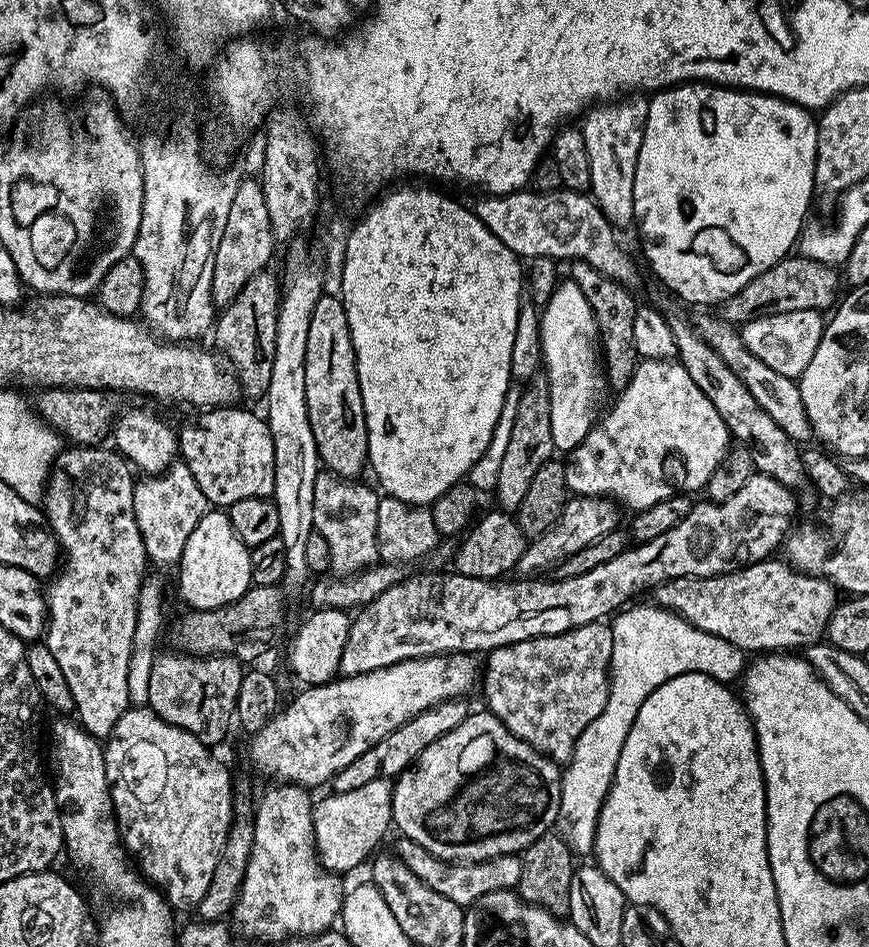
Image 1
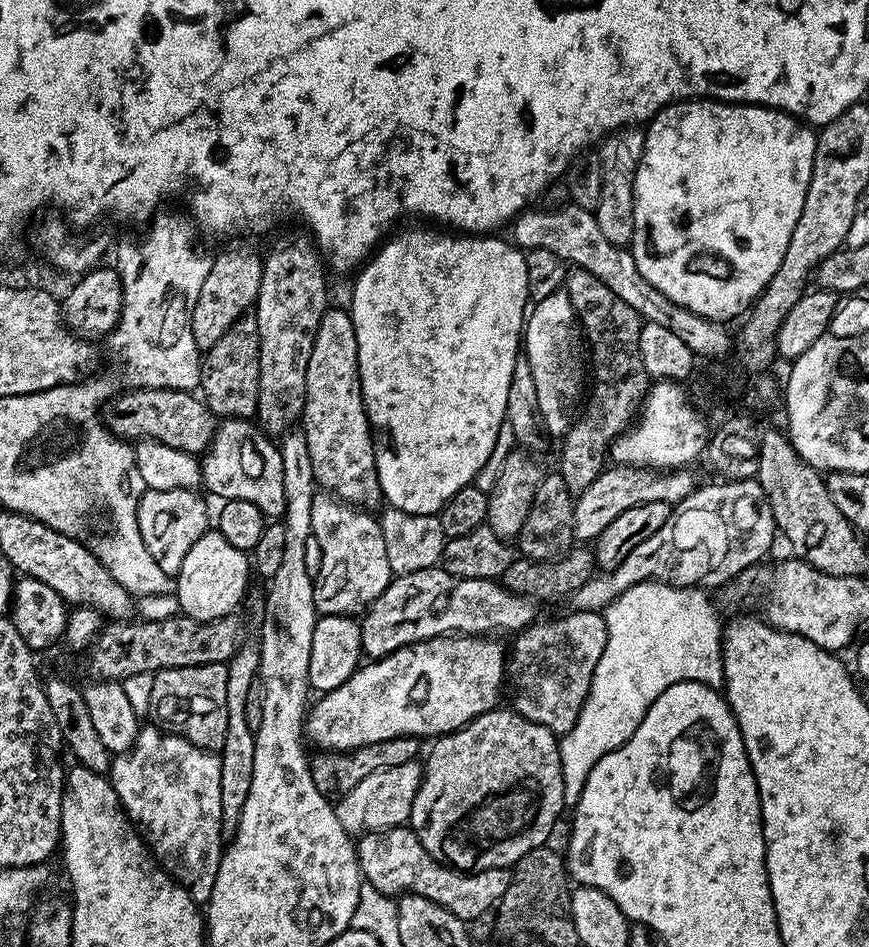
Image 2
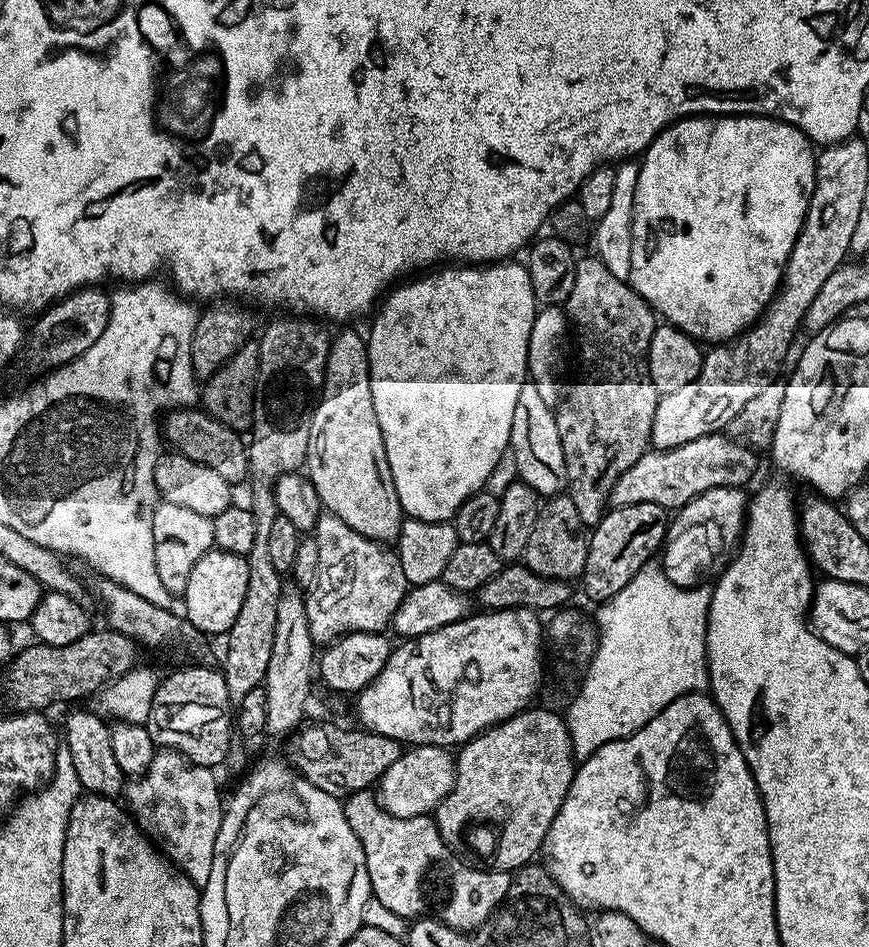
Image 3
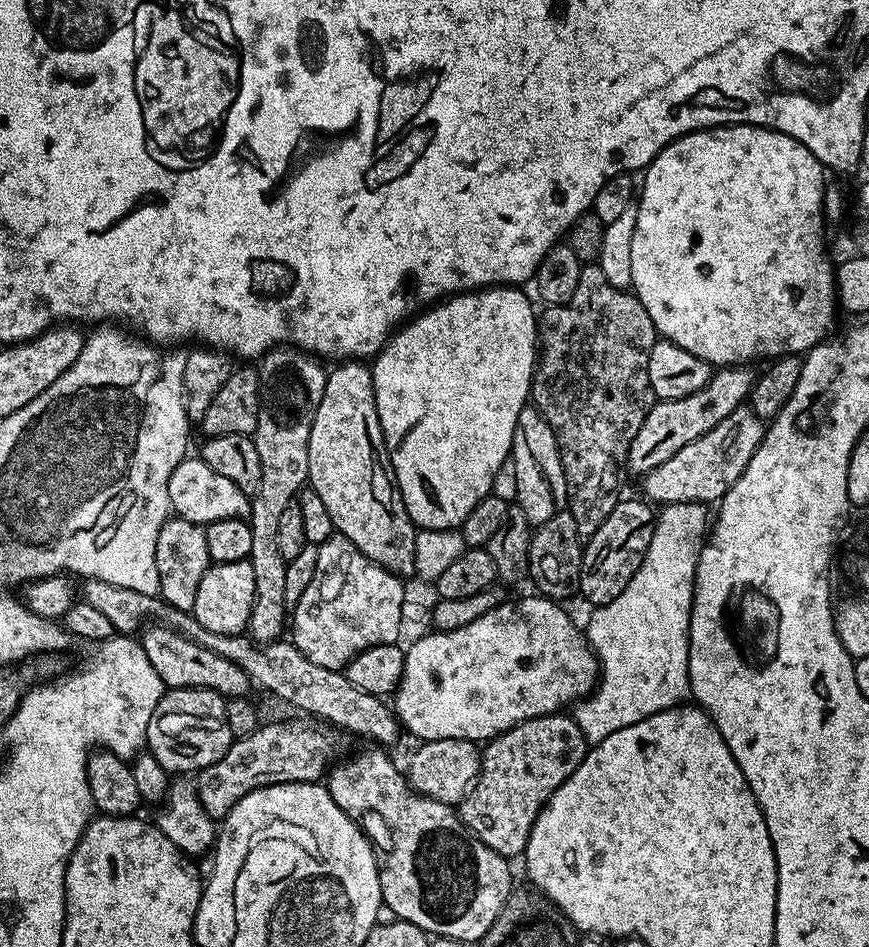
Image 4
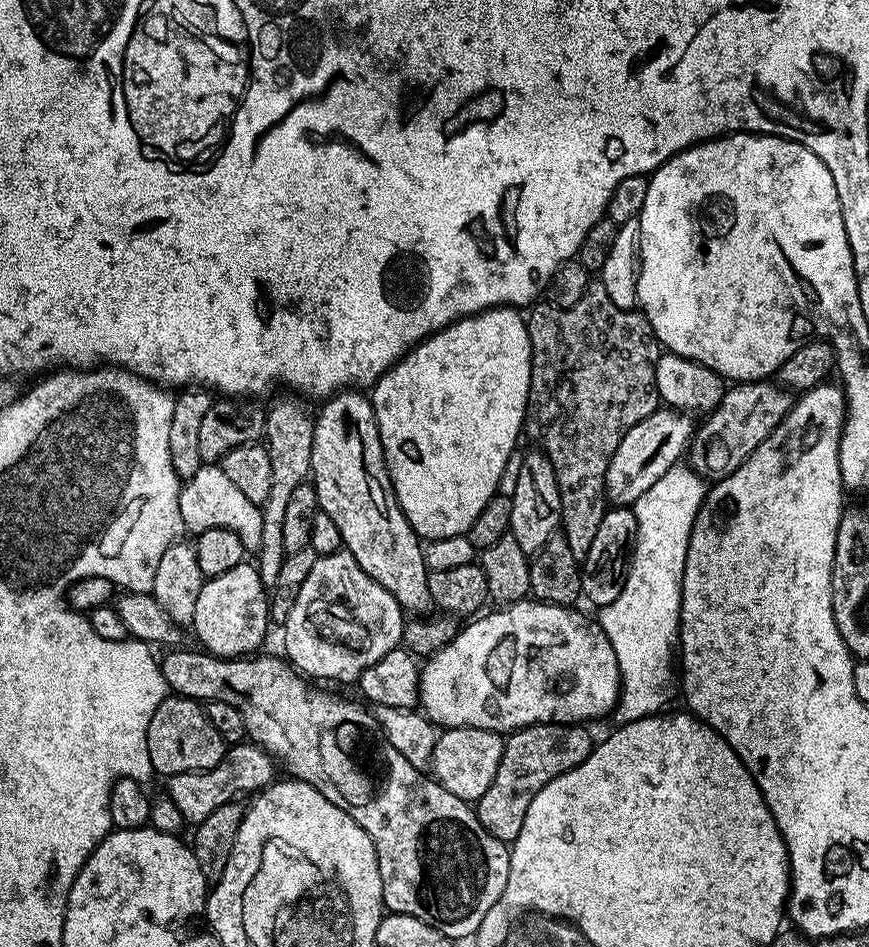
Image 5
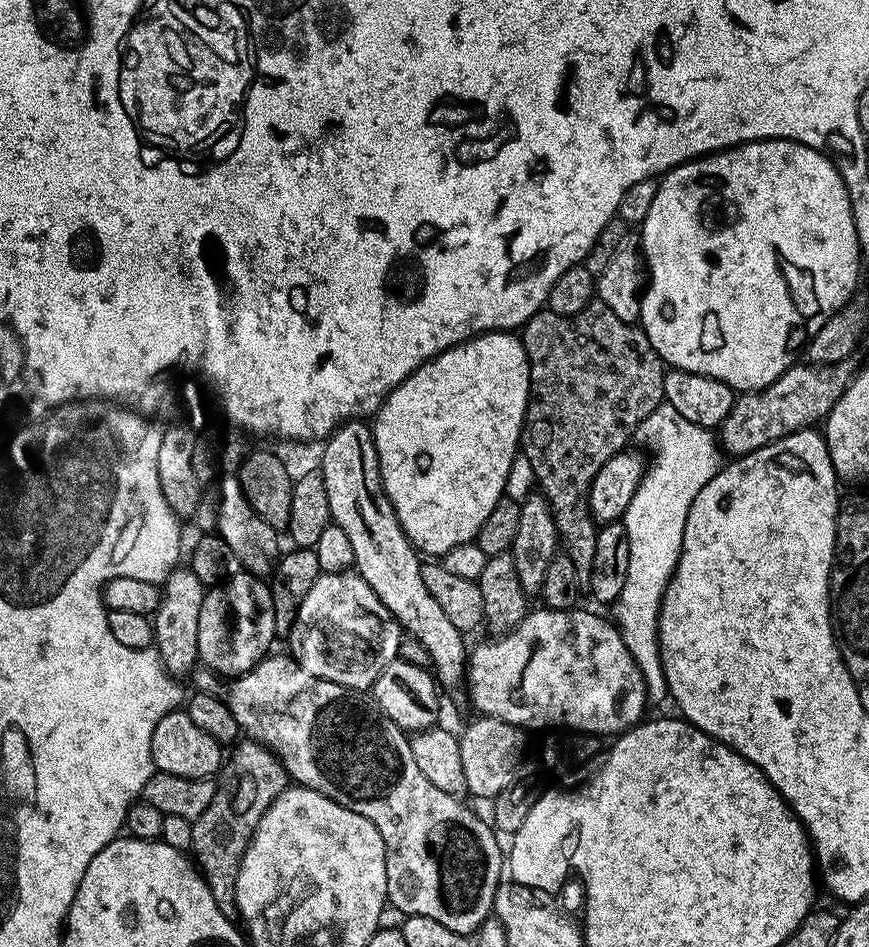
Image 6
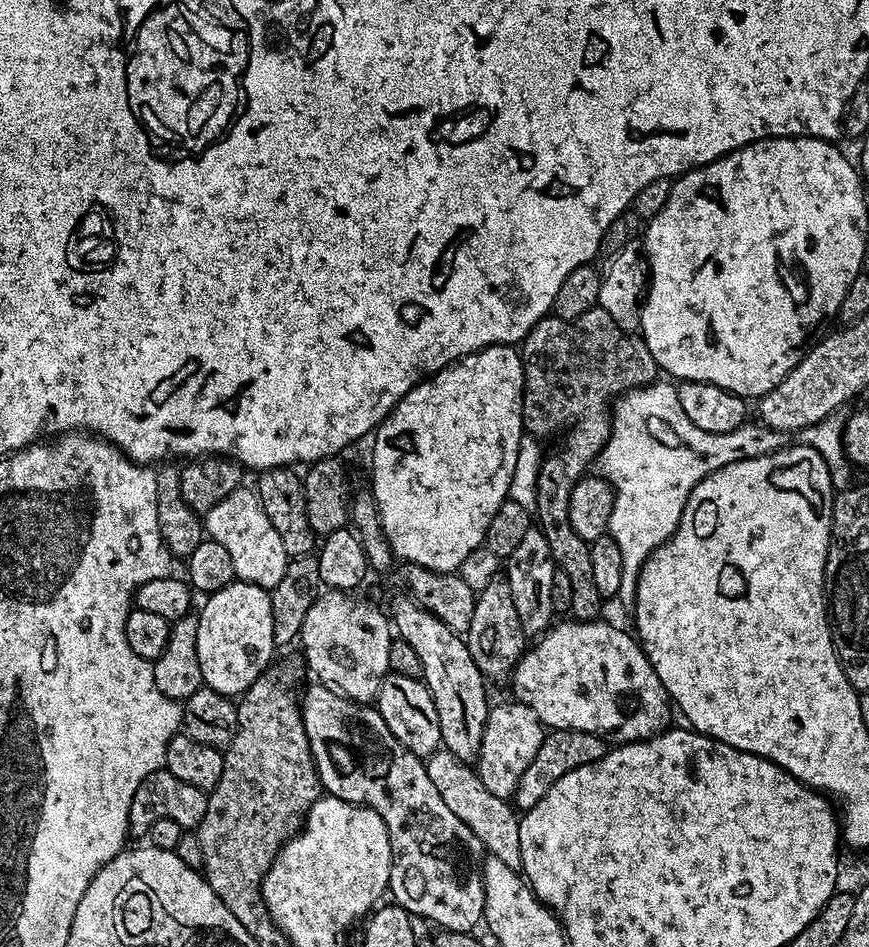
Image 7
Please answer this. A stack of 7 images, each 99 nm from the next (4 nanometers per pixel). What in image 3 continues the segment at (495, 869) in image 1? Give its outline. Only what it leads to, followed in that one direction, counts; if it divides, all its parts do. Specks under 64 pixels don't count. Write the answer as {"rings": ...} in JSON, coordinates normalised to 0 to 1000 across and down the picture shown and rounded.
{"rings":[[[423,834],[406,836],[395,850],[403,876],[407,876],[421,902],[428,945],[455,965],[466,969],[496,969],[519,980],[548,982],[562,974],[562,968],[580,951],[589,925],[533,912],[509,885],[496,861],[453,864]]]}

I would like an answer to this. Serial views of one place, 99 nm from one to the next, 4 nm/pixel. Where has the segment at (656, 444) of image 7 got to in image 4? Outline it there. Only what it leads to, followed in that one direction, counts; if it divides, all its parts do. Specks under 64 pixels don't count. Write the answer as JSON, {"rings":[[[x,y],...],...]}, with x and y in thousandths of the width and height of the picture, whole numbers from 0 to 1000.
{"rings":[[[799,530],[763,533],[755,547],[753,566],[748,568],[748,577],[739,589],[739,598],[730,610],[725,610],[720,623],[716,623],[711,631],[680,643],[681,652],[677,655],[674,671],[686,696],[690,698],[690,715],[685,730],[671,736],[661,748],[665,771],[670,771],[678,787],[693,784],[693,779],[707,775],[707,771],[730,767],[730,762],[739,762],[739,758],[748,758],[768,748],[786,744],[793,738],[792,666],[801,599],[808,571],[817,558],[815,539],[811,533]]]}

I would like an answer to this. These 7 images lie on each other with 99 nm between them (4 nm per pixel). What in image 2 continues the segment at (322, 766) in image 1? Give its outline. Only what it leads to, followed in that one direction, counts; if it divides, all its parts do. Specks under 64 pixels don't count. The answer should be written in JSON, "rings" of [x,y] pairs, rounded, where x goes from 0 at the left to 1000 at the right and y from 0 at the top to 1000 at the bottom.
{"rings":[[[533,669],[505,672],[459,684],[448,693],[420,700],[411,705],[402,718],[394,720],[394,724],[369,734],[368,740],[358,744],[352,756],[353,780],[358,785],[360,781],[368,792],[406,794],[419,786],[444,784],[459,777],[505,779],[516,773],[535,769],[545,758],[572,747],[575,725],[581,725],[582,684],[571,676],[574,675]]]}

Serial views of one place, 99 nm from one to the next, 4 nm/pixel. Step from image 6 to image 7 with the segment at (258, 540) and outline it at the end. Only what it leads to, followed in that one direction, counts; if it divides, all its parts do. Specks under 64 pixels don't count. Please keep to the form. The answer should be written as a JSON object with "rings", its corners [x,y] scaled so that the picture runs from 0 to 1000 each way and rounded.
{"rings":[[[278,513],[269,517],[269,522],[255,526],[234,550],[238,569],[251,572],[265,584],[273,614],[310,623],[325,615],[334,588],[329,585],[329,577],[325,577],[325,568],[320,568],[320,560],[315,560],[311,547],[306,547],[306,539],[301,539],[299,527],[289,514]]]}

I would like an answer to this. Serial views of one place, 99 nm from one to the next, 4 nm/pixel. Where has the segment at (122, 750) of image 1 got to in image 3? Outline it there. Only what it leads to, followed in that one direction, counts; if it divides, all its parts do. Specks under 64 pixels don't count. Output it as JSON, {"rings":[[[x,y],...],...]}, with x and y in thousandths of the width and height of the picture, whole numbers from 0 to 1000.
{"rings":[[[184,792],[169,813],[146,825],[140,837],[142,844],[147,844],[146,856],[161,878],[231,940],[237,936],[237,931],[242,931],[242,914],[246,914],[246,889],[251,889],[251,876],[258,863],[255,845],[253,849],[253,832],[249,829],[249,817],[245,812],[219,805],[207,794]]]}

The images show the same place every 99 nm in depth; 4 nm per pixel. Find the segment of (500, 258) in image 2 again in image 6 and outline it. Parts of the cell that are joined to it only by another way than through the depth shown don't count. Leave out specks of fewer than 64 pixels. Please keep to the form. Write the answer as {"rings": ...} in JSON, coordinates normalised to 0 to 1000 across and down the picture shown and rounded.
{"rings":[[[588,350],[556,351],[554,355],[544,355],[532,363],[525,363],[520,367],[513,369],[509,374],[501,376],[498,380],[493,380],[486,386],[481,386],[481,391],[476,391],[468,397],[442,421],[442,428],[430,436],[433,448],[427,449],[427,454],[433,468],[433,478],[437,489],[442,516],[453,534],[456,546],[467,564],[467,568],[479,578],[480,584],[493,589],[509,589],[518,581],[547,571],[550,560],[555,560],[555,551],[559,551],[564,539],[568,539],[568,534],[575,529],[575,525],[580,523],[582,501],[587,501],[587,492],[591,488],[598,471],[598,455],[603,449],[609,412],[610,386],[608,385],[608,375],[603,369],[602,358]]]}

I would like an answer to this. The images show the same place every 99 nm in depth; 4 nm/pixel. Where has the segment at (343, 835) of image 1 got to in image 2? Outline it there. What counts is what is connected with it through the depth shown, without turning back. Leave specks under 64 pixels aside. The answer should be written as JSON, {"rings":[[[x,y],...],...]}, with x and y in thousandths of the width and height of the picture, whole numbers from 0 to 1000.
{"rings":[[[479,803],[463,805],[463,809],[449,809],[444,813],[430,813],[430,817],[417,822],[417,826],[407,830],[407,834],[390,842],[386,850],[389,868],[394,868],[394,872],[403,881],[442,879],[445,874],[468,871],[487,820],[487,810]]]}

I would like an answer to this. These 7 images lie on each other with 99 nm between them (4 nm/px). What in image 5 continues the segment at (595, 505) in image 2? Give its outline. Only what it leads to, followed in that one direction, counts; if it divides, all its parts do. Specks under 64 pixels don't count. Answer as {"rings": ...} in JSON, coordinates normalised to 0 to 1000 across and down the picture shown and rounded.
{"rings":[[[884,401],[843,404],[834,413],[829,428],[814,436],[811,444],[815,445],[800,453],[794,470],[795,493],[811,505],[832,505],[849,496],[861,480],[872,475],[872,471],[877,471],[884,459],[898,449],[913,426],[913,415],[898,409],[896,404]]]}

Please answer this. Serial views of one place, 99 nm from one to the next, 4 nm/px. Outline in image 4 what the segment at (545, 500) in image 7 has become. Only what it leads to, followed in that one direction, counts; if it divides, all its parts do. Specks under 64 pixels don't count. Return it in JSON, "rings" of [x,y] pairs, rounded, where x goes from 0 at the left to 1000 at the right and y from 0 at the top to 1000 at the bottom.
{"rings":[[[686,277],[669,282],[665,289],[665,306],[661,306],[661,315],[656,315],[654,321],[638,321],[625,327],[627,329],[623,328],[619,334],[619,379],[617,392],[612,394],[610,422],[638,454],[647,484],[647,496],[651,501],[651,517],[654,518],[651,539],[661,547],[661,555],[665,560],[665,564],[670,568],[675,568],[684,565],[688,555],[693,555],[693,551],[697,551],[697,547],[702,547],[702,539],[707,539],[707,534],[716,526],[713,497],[716,499],[719,497],[725,467],[730,467],[743,437],[750,432],[753,426],[748,395],[746,394],[746,371],[755,364],[757,352],[753,340],[748,340],[748,332],[743,332],[743,323],[739,323],[736,316],[726,307],[711,302],[702,302],[702,298],[697,298],[697,289],[693,289],[689,278]]]}

